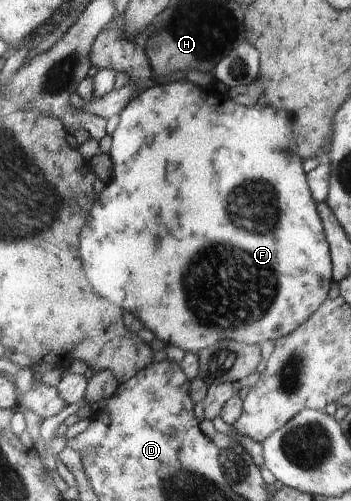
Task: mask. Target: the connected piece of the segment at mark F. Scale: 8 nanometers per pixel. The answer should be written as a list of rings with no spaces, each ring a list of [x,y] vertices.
[[[188,79],[178,82],[170,82],[165,85],[154,85],[145,91],[142,91],[130,103],[130,106],[124,110],[120,116],[120,124],[118,125],[113,136],[113,145],[111,149],[111,158],[116,168],[116,176],[114,176],[114,184],[108,184],[108,190],[104,190],[102,200],[96,204],[94,208],[94,216],[90,216],[88,224],[86,224],[86,232],[82,232],[82,256],[86,260],[86,272],[90,272],[90,282],[94,284],[94,288],[98,292],[102,292],[102,296],[106,296],[108,300],[114,300],[116,304],[122,304],[122,308],[130,310],[137,314],[145,324],[146,328],[152,330],[157,334],[158,345],[174,345],[182,348],[185,351],[192,351],[193,353],[200,352],[205,348],[213,346],[216,340],[220,338],[230,338],[230,340],[238,342],[246,342],[246,344],[262,344],[266,340],[278,340],[284,338],[286,334],[296,331],[302,323],[305,323],[310,315],[318,310],[318,307],[325,302],[332,284],[332,264],[330,264],[330,252],[328,252],[328,241],[325,237],[324,227],[320,220],[320,215],[316,212],[316,204],[314,204],[314,196],[310,194],[306,184],[306,174],[302,170],[301,156],[297,155],[297,142],[292,130],[292,122],[286,116],[286,112],[282,110],[272,110],[272,108],[262,108],[262,106],[238,106],[232,100],[218,100],[214,94],[208,94],[206,90],[194,86]]]

